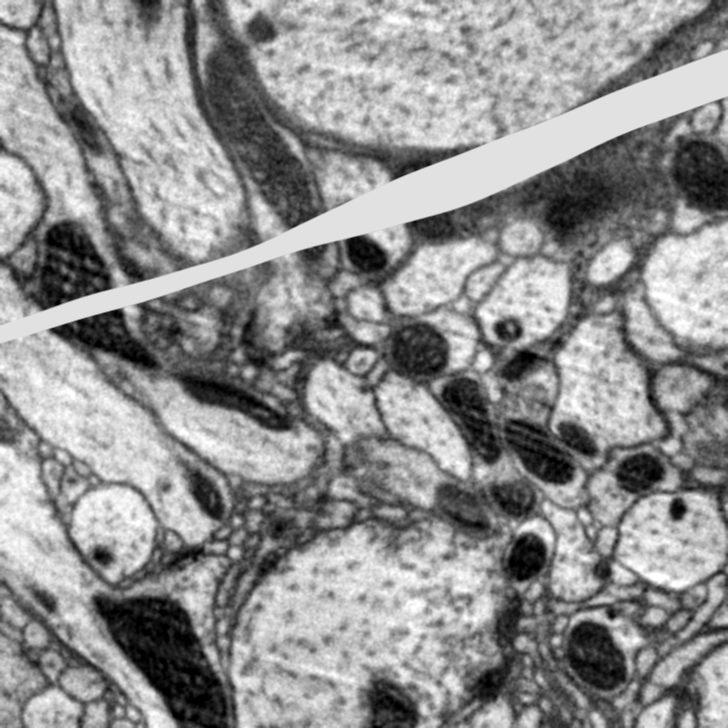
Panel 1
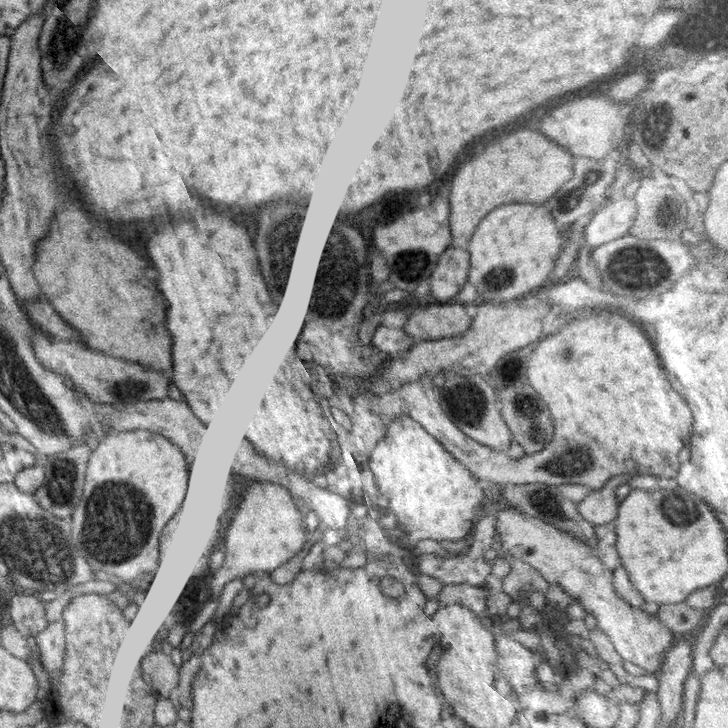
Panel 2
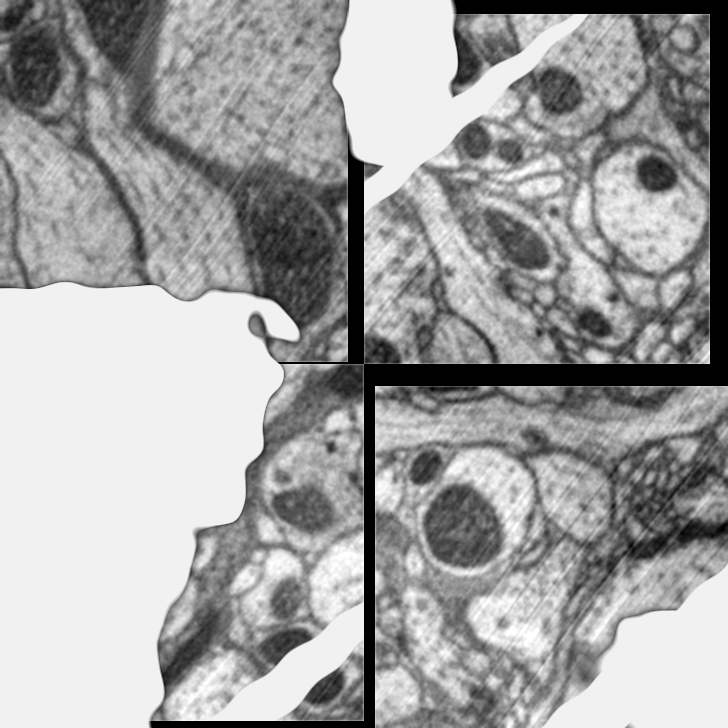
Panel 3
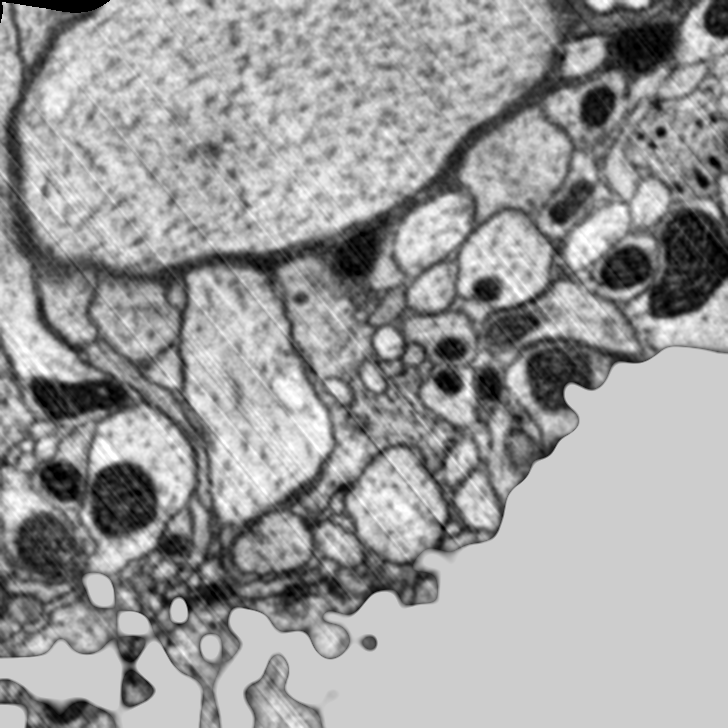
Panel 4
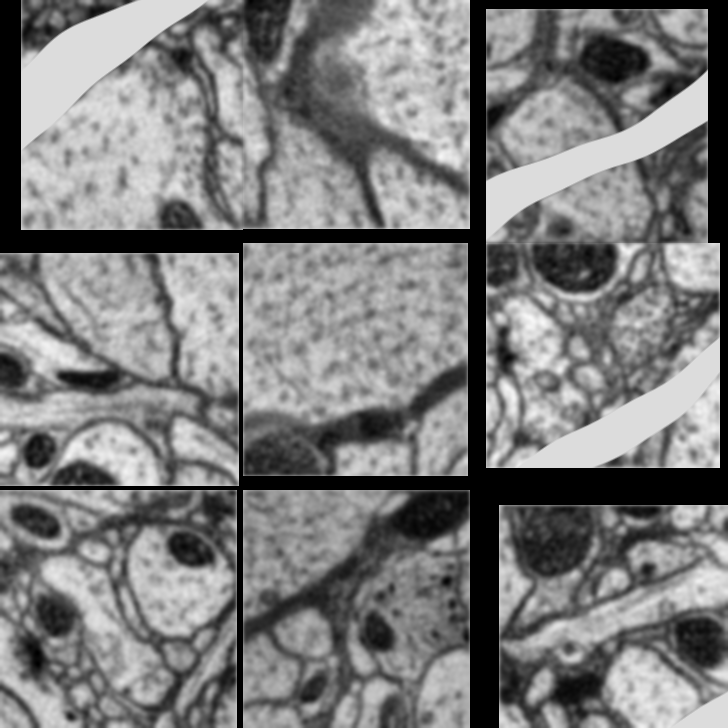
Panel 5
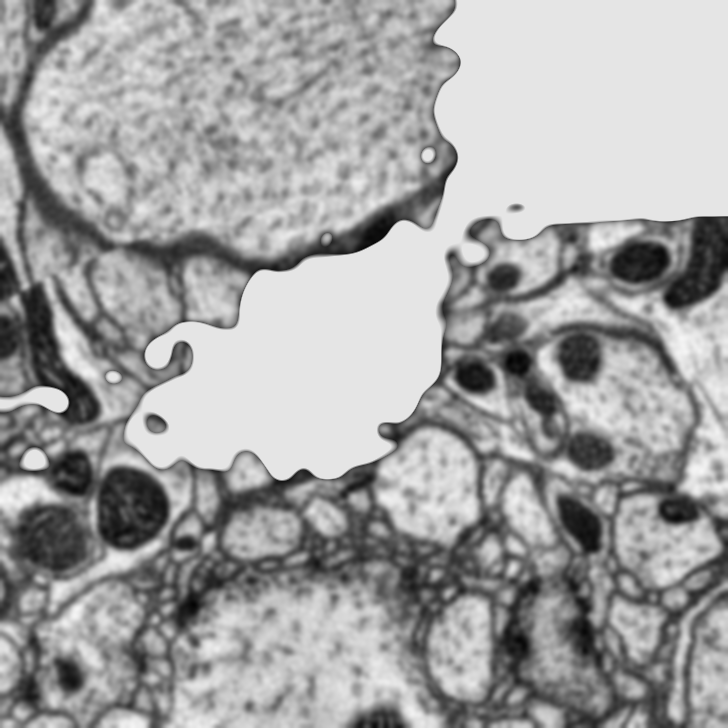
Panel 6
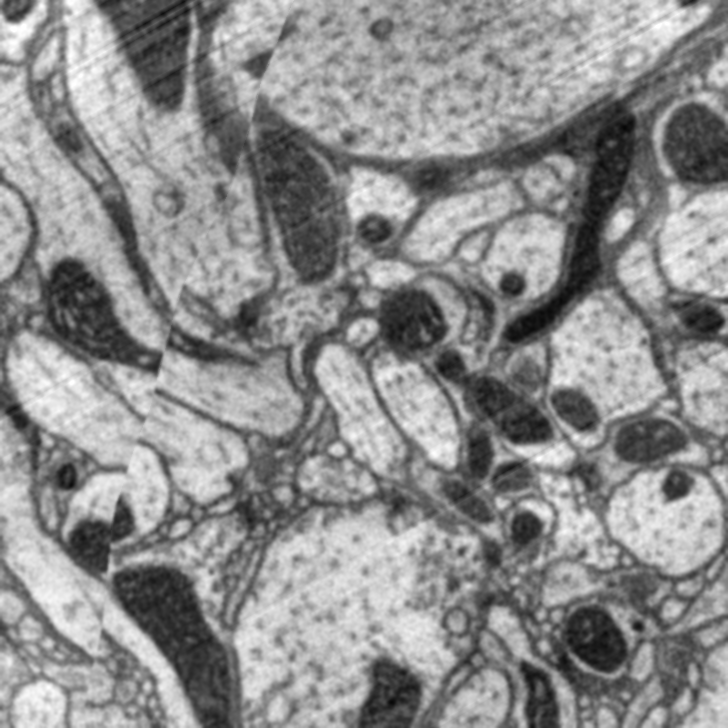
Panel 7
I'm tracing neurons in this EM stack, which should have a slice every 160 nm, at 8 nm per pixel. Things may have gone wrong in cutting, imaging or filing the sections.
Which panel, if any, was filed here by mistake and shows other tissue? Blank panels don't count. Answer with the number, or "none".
none

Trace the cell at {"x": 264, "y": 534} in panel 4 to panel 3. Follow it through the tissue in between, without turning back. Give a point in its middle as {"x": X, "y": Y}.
{"x": 577, "y": 496}

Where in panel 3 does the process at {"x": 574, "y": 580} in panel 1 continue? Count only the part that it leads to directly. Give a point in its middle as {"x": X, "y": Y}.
{"x": 582, "y": 222}

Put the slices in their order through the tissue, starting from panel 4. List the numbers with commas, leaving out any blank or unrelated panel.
4, 6, 2, 5, 3, 7, 1

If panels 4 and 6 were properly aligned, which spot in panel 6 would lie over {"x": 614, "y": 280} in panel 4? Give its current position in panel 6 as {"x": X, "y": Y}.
{"x": 629, "y": 266}

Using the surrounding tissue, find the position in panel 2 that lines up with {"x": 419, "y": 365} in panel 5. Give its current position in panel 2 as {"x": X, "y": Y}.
{"x": 448, "y": 140}

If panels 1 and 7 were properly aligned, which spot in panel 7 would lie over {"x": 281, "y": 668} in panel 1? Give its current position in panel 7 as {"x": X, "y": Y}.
{"x": 292, "y": 634}

